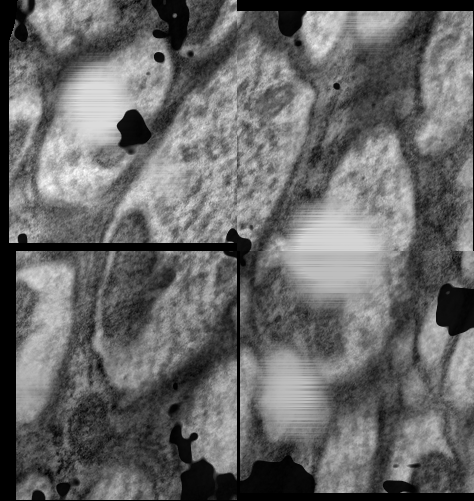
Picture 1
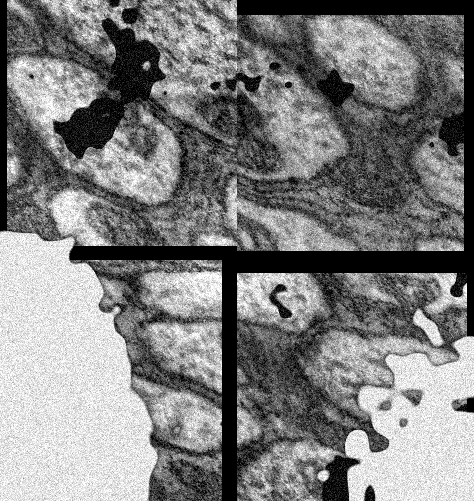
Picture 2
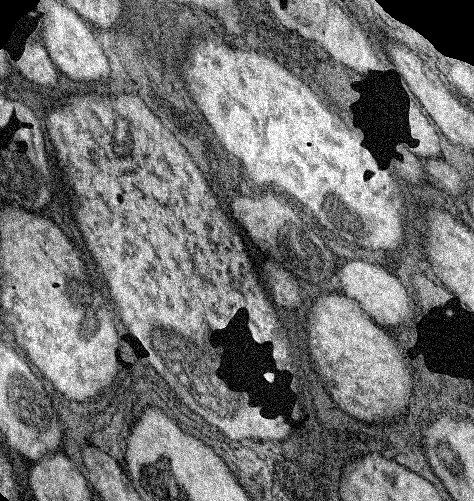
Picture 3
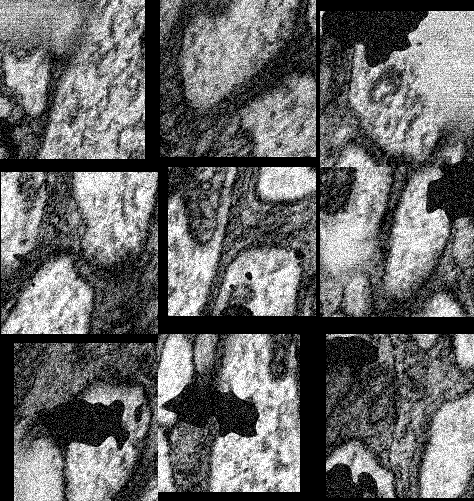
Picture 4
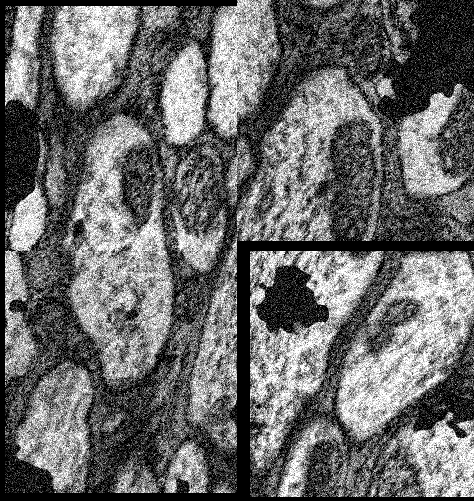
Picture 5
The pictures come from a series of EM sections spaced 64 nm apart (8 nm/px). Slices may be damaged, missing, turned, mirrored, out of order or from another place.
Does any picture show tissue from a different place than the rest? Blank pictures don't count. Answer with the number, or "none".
none

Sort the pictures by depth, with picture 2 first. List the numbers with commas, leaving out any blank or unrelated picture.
2, 4, 3, 1, 5

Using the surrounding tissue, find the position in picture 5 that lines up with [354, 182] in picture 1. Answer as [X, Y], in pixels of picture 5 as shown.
[148, 334]

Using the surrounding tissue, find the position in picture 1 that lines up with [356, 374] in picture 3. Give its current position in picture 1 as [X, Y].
[209, 415]

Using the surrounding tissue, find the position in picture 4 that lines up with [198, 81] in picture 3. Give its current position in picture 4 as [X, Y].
[134, 222]

